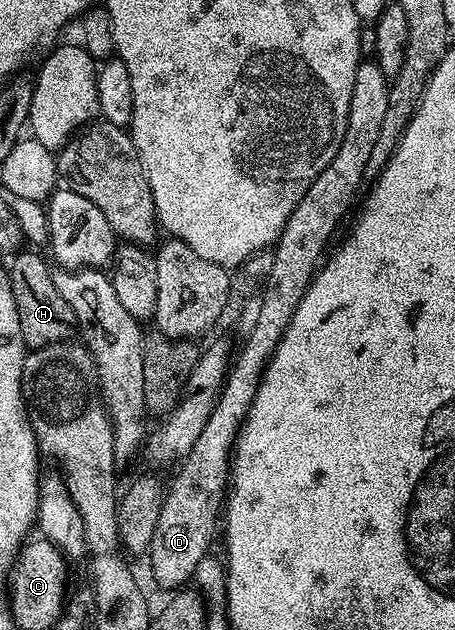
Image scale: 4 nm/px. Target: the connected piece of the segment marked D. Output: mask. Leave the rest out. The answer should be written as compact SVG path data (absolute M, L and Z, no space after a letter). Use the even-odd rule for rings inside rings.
M374 61L359 62L356 69L356 81L352 81L352 101L348 105L348 121L344 129L344 141L340 141L340 149L336 149L336 157L328 161L324 173L308 185L308 193L300 197L300 205L292 209L292 217L284 225L280 233L278 242L272 248L274 260L272 269L264 280L262 295L260 294L260 313L256 317L256 325L245 336L246 344L242 347L242 352L237 352L232 366L226 374L225 382L222 384L222 391L218 395L216 405L212 409L212 417L208 417L208 422L204 425L204 430L200 433L196 445L181 460L177 468L178 476L174 479L174 484L169 484L165 492L162 508L159 511L159 521L156 525L155 535L151 539L148 552L150 567L154 570L154 579L162 587L178 587L188 579L195 578L198 566L207 558L206 550L210 547L210 542L214 539L214 534L220 531L220 516L224 511L224 500L228 490L228 478L230 476L230 465L232 462L232 452L234 441L238 438L238 433L246 422L246 414L252 405L252 401L258 392L258 383L262 380L262 370L266 367L266 362L270 359L270 354L274 351L274 346L282 338L283 332L290 325L290 318L296 313L304 293L310 287L310 281L314 278L324 256L327 254L326 246L330 243L330 238L334 235L334 230L338 227L338 222L350 211L350 206L354 203L354 198L363 190L362 178L368 175L366 166L368 157L372 157L372 149L376 145L376 137L380 137L380 129L384 129L384 113L388 113L388 93L390 85L388 77L381 71Z

